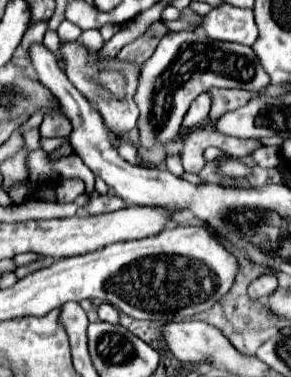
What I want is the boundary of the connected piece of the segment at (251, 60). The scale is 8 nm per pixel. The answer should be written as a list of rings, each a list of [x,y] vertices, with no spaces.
[[[204,31],[168,33],[160,41],[156,53],[142,65],[134,95],[134,101],[140,109],[138,159],[142,161],[142,167],[154,169],[164,165],[166,143],[178,135],[180,123],[194,97],[212,87],[240,87],[254,93],[264,89],[268,83],[270,77],[250,47],[208,39]]]

